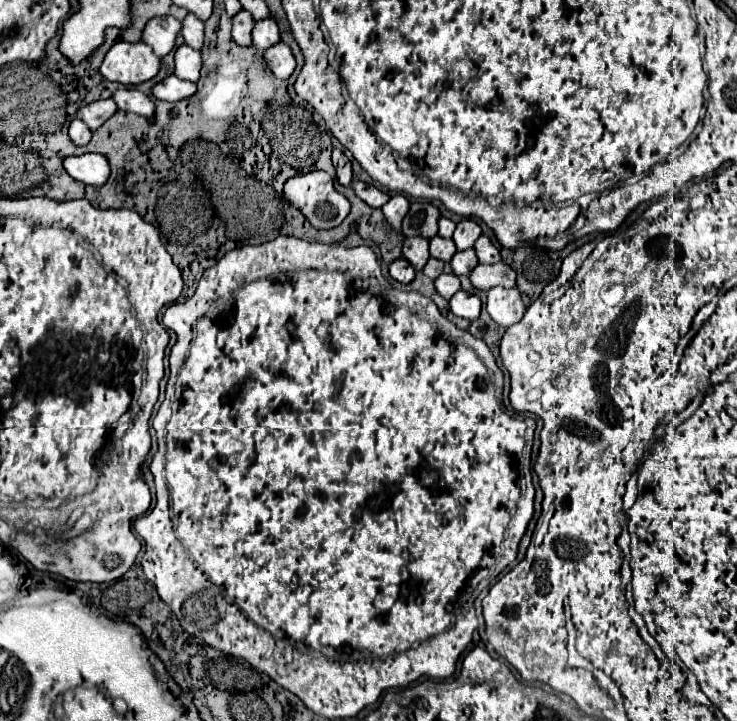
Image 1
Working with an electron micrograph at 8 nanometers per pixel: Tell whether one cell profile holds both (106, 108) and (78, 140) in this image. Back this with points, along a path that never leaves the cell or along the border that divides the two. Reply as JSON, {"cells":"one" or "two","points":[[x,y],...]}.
{"cells":"two","points":[[77,117],[80,118],[89,127],[89,130],[92,131]]}

